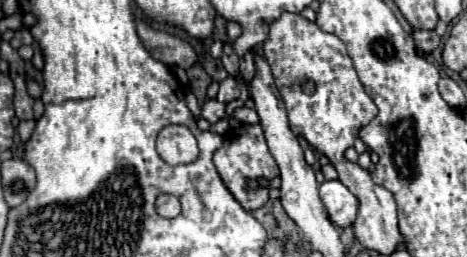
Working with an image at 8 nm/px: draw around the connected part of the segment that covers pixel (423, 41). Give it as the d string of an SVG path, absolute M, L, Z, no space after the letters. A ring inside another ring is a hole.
M414 29L412 39L414 39L418 51L422 51L422 53L432 53L440 45L440 37L436 35L436 31L424 31L424 29L418 31L418 29Z

